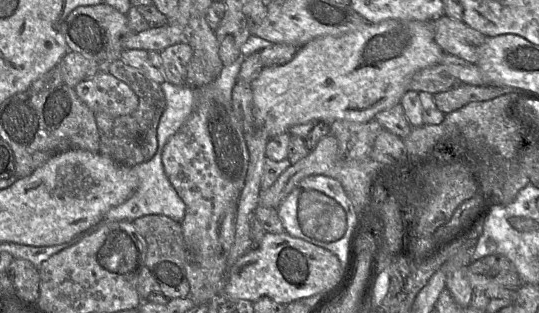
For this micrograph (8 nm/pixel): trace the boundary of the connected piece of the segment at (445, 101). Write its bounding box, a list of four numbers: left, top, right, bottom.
[434,83,523,114]

